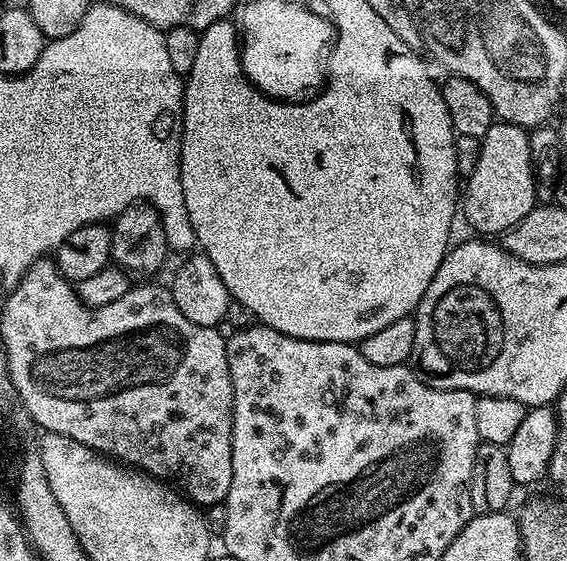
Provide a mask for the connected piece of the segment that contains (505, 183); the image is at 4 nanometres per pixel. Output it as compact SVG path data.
M507 121L491 125L483 135L480 163L465 178L460 209L478 235L501 235L508 232L524 215L536 208L536 178L530 165L530 135L527 130Z

